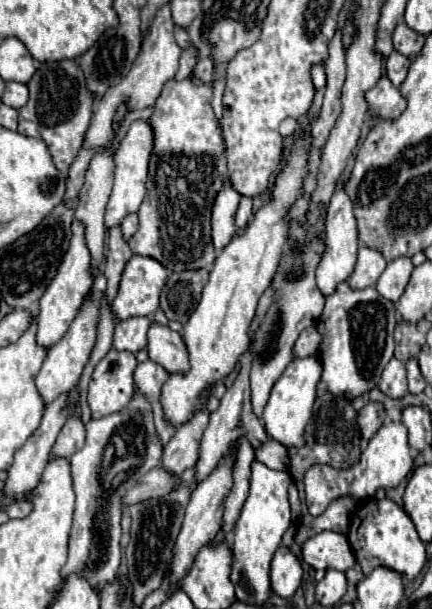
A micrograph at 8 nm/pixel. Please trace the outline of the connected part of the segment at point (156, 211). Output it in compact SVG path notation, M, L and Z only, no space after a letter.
M191 78L169 80L155 102L153 114L149 116L149 124L153 128L153 152L149 162L147 196L137 212L139 230L129 240L129 248L133 250L133 254L157 260L169 272L199 270L215 262L215 248L211 242L211 210L215 196L219 194L223 182L227 180L227 166L225 166L225 144L221 136L221 126L213 114L211 98L213 98L211 84L195 86Z

